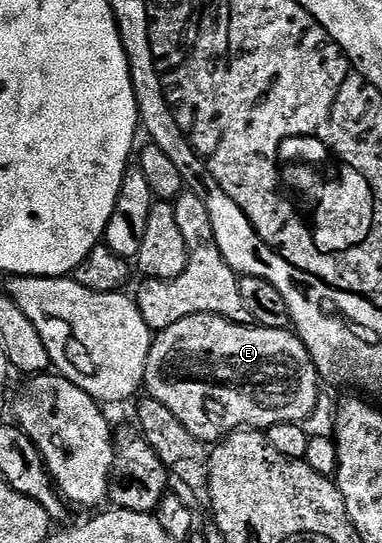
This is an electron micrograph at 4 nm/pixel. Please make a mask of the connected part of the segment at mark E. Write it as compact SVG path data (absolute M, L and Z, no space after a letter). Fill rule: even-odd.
M201 313L200 315L190 315L185 319L177 320L166 329L159 330L153 341L150 344L148 363L145 367L145 379L143 381L145 392L149 398L159 401L162 405L166 405L177 419L186 427L191 435L207 445L215 445L219 443L228 434L237 432L241 428L254 428L259 431L265 431L272 426L286 422L302 422L308 415L312 413L313 407L316 405L316 399L320 392L320 378L316 371L315 364L311 361L311 356L308 355L308 349L304 347L304 343L293 330L289 328L264 328L257 324L249 325L234 324L231 320L226 320L222 316L214 316L211 313ZM198 374L214 375L215 379L206 381L197 377ZM228 395L228 402L218 402L219 399L224 399Z

